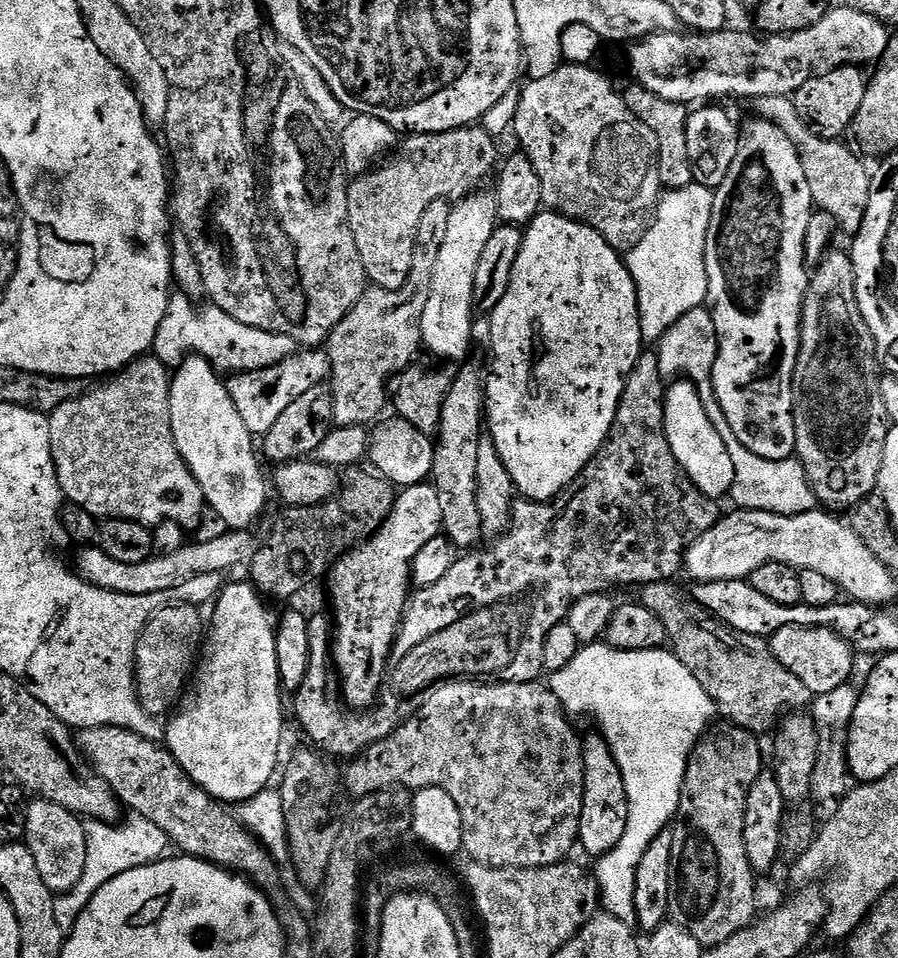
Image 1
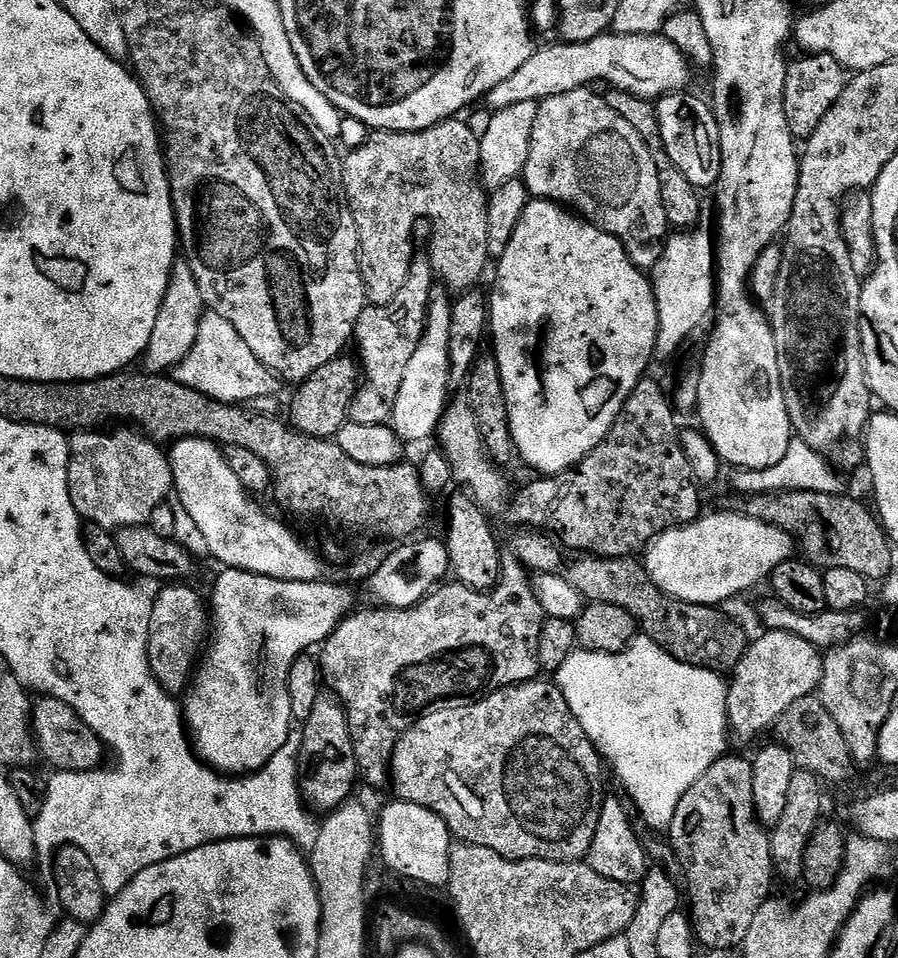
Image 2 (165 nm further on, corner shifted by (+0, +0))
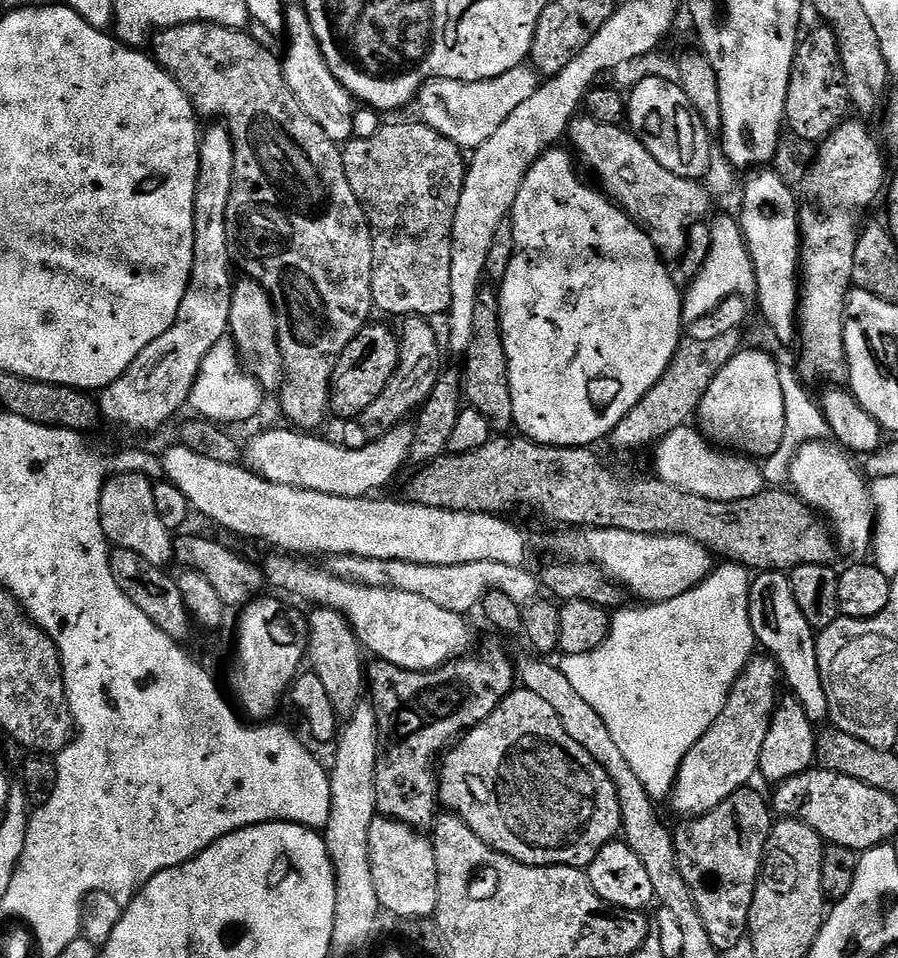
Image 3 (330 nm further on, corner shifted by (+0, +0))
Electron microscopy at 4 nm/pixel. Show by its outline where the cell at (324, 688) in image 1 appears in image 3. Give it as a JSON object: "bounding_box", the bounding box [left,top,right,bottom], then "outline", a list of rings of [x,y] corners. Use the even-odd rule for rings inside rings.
{"bounding_box":[366,652,514,830],"outline":[[[500,652],[485,656],[465,655],[448,661],[432,672],[411,672],[396,668],[384,660],[369,663],[366,668],[366,688],[376,710],[380,744],[376,754],[376,810],[379,815],[417,830],[431,829],[438,815],[438,761],[442,753],[457,738],[483,722],[501,700],[513,691],[514,664]]]}

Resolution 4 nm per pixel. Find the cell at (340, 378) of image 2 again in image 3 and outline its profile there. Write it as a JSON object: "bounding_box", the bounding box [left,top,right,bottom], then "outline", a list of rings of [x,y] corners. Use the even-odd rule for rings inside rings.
{"bounding_box":[328,323,398,421],"outline":[[[369,323],[366,327],[340,351],[332,364],[332,378],[328,381],[328,406],[333,417],[340,416],[341,421],[363,417],[364,412],[380,396],[388,379],[391,378],[396,369],[396,350],[398,347],[398,336],[384,324]]]}

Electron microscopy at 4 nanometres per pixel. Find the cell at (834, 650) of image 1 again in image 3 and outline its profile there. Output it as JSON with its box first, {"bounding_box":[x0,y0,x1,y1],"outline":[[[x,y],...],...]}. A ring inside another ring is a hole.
{"bounding_box":[670,654,782,818],"outline":[[[767,654],[753,655],[742,674],[734,682],[722,714],[714,718],[710,730],[694,742],[694,746],[680,763],[676,782],[670,792],[672,808],[680,818],[701,816],[714,806],[726,802],[740,788],[749,787],[752,775],[757,775],[760,767],[760,751],[768,724],[778,703],[776,683],[779,685],[782,673],[776,667],[775,660]]]}

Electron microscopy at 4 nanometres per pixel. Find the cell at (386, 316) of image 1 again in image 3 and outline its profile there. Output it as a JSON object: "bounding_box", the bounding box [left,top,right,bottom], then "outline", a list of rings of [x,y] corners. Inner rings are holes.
{"bounding_box":[362,315,440,434],"outline":[[[408,315],[403,317],[401,324],[404,325],[398,328],[396,369],[380,396],[362,417],[364,427],[376,434],[397,427],[407,412],[415,413],[424,403],[424,399],[432,393],[433,385],[438,382],[436,367],[440,364],[440,344],[436,341],[435,330],[428,325],[431,323],[423,316]]]}

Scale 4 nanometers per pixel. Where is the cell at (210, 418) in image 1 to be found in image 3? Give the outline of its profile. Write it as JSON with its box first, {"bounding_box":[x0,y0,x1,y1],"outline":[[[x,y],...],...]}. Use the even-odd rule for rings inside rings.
{"bounding_box":[262,554,469,672],"outline":[[[276,554],[262,568],[267,583],[271,587],[273,584],[276,588],[285,588],[290,595],[305,600],[308,606],[339,612],[360,639],[363,651],[368,654],[373,652],[376,660],[384,660],[396,668],[405,668],[411,672],[432,672],[469,651],[469,621],[465,617],[450,610],[442,610],[442,606],[434,606],[434,602],[418,594],[355,584],[332,576],[323,567],[311,568],[300,560],[303,559]]]}

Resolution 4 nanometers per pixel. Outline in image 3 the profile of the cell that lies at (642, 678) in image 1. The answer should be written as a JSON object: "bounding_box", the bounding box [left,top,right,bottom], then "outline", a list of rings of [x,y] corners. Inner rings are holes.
{"bounding_box":[558,563,757,802],"outline":[[[721,563],[719,566],[713,567],[708,577],[697,588],[686,590],[686,594],[678,594],[678,598],[648,602],[640,606],[644,608],[621,607],[611,617],[609,634],[600,646],[590,653],[564,656],[559,661],[558,667],[570,682],[570,686],[574,686],[579,697],[597,712],[598,718],[602,718],[602,722],[606,722],[606,730],[610,730],[610,738],[614,738],[618,750],[622,750],[622,758],[626,758],[626,762],[630,762],[630,770],[634,770],[634,774],[638,774],[638,782],[642,782],[642,786],[646,786],[646,794],[650,794],[653,801],[660,802],[663,796],[665,799],[669,795],[675,785],[680,763],[684,761],[686,754],[694,746],[694,742],[698,742],[698,738],[702,738],[702,734],[706,734],[706,730],[710,730],[714,718],[718,718],[718,714],[722,714],[722,706],[726,702],[734,682],[740,677],[742,670],[754,655],[757,643],[754,630],[750,626],[750,614],[748,613],[749,585],[749,569],[742,568],[739,564]]]}

